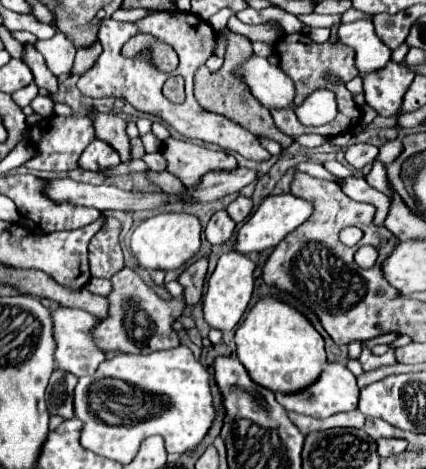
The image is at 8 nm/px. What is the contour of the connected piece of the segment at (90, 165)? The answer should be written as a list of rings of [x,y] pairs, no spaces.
[[[95,139],[81,155],[79,165],[85,171],[101,171],[101,169],[111,169],[117,167],[121,163],[119,155],[115,153],[115,149],[107,147],[107,143]]]

